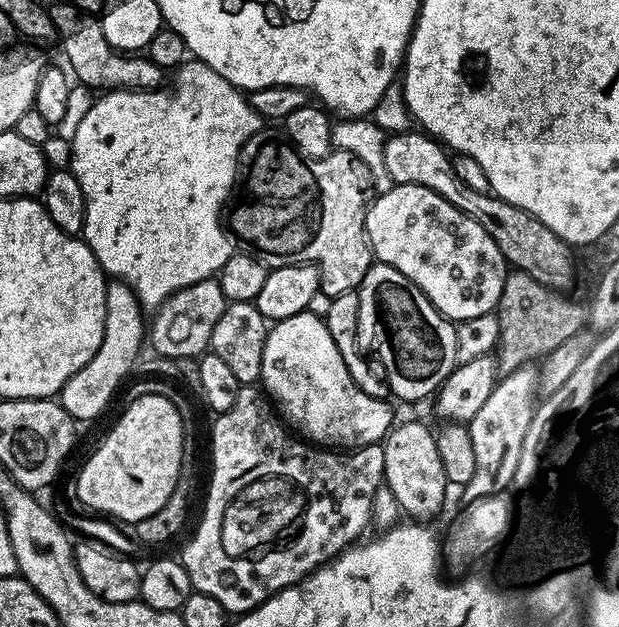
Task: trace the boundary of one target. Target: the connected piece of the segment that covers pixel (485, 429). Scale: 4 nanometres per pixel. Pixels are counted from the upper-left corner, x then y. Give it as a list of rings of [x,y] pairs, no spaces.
[[[529,365],[519,367],[511,373],[504,374],[495,384],[494,391],[486,399],[485,403],[481,405],[481,409],[477,411],[475,416],[471,417],[467,423],[468,431],[470,433],[470,443],[473,447],[473,457],[475,465],[475,479],[473,482],[474,488],[479,488],[479,491],[498,492],[507,487],[515,473],[516,456],[514,451],[518,448],[520,440],[524,437],[524,431],[531,422],[532,415],[535,410],[535,377],[536,370]]]

